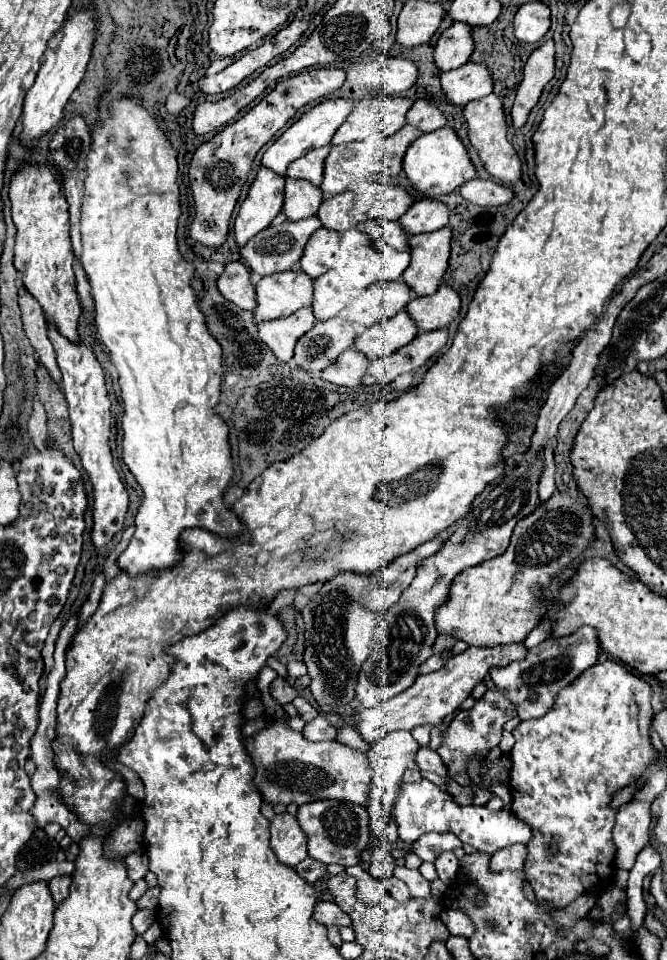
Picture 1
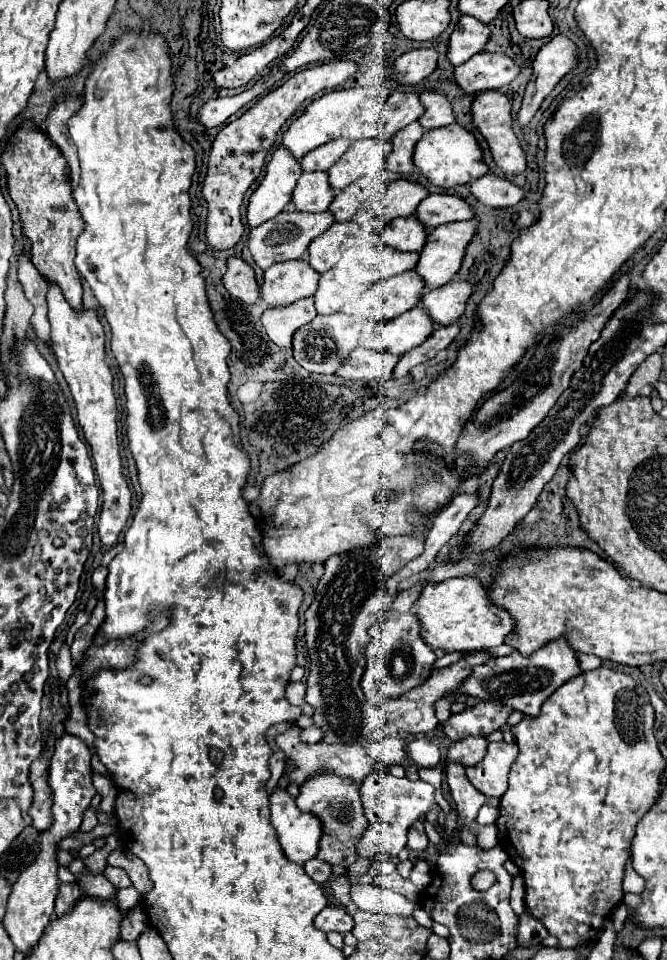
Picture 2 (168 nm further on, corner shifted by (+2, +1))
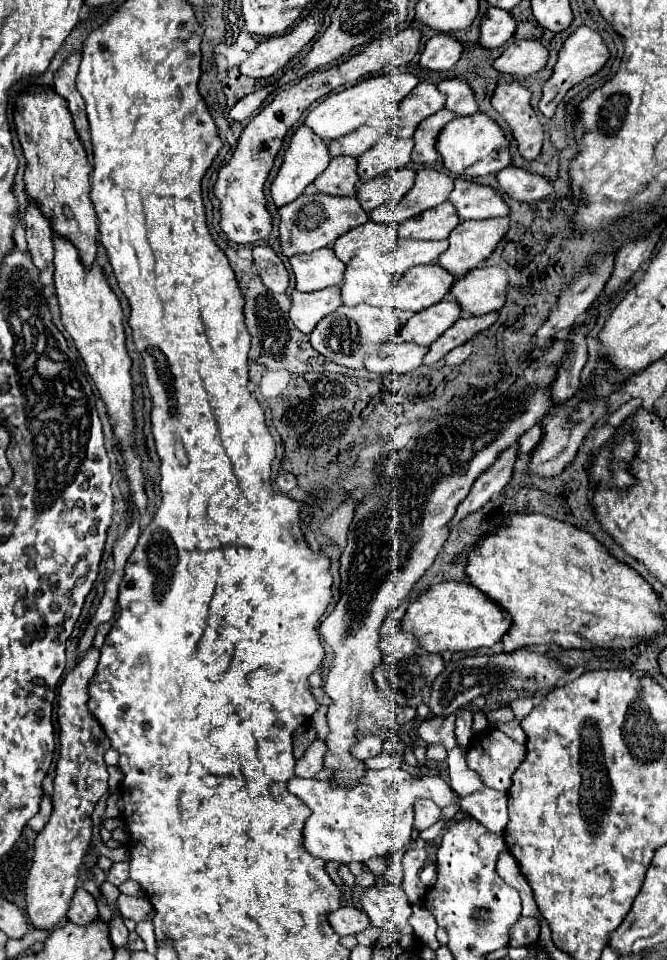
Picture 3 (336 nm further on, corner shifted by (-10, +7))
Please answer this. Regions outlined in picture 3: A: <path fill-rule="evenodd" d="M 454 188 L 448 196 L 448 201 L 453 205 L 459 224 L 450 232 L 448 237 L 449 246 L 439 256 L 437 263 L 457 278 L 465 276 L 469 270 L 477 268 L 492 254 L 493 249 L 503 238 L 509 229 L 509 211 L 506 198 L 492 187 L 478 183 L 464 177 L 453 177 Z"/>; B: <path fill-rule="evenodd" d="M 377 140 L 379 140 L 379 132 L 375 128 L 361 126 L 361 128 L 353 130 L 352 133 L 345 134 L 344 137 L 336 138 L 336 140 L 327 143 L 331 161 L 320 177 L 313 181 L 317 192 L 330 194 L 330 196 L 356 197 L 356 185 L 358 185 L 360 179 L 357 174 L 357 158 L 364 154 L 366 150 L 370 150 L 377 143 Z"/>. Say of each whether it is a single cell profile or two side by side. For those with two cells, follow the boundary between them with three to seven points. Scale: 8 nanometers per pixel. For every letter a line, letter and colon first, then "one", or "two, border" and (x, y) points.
A: two, border (507, 216), (499, 215), (485, 219), (462, 219), (460, 221)
B: two, border (331, 158), (337, 155), (349, 155), (356, 159)

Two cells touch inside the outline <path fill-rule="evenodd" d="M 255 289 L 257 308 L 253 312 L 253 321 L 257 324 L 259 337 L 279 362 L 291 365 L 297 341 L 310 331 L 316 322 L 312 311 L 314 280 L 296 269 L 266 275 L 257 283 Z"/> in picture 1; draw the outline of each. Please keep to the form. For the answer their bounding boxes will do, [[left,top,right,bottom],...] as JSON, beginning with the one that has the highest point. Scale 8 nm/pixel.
[[253,269,314,324],[257,306,315,365]]

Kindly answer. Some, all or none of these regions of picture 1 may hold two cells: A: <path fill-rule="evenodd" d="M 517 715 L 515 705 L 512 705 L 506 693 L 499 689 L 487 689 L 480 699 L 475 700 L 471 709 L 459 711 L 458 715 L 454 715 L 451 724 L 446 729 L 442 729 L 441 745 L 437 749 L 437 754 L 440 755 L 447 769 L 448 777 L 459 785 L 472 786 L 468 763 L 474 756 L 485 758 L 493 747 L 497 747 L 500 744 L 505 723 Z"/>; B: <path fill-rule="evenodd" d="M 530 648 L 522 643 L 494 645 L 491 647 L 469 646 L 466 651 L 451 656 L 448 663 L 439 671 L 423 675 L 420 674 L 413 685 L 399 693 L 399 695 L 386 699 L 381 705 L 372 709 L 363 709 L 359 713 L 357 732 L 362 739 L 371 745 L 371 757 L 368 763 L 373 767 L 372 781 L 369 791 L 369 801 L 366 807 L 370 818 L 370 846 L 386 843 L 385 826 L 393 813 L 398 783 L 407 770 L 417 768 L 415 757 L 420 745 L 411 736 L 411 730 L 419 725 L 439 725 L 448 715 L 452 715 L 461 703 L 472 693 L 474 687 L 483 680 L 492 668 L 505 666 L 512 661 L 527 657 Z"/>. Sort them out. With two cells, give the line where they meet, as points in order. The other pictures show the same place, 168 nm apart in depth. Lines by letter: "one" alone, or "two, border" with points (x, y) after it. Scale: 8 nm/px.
A: one
B: two, border (410, 730), (397, 729), (387, 732), (371, 745)

